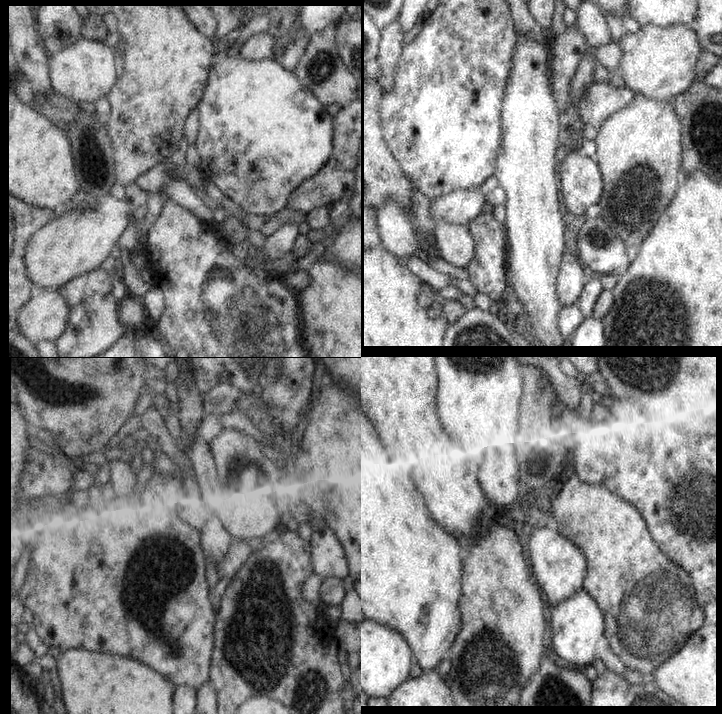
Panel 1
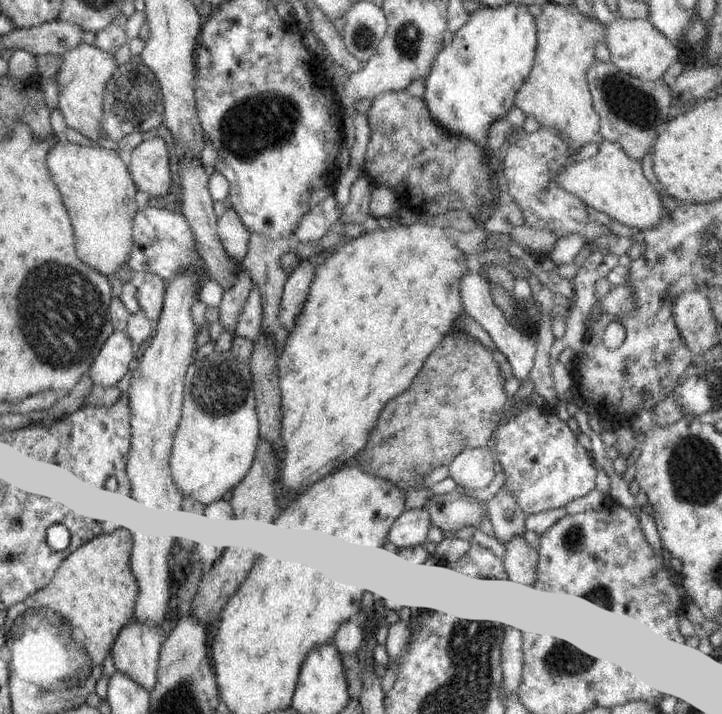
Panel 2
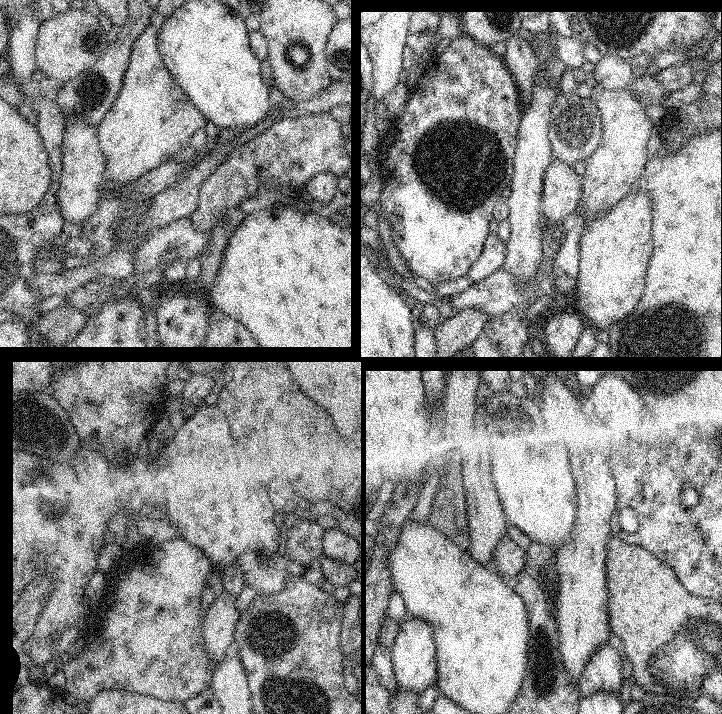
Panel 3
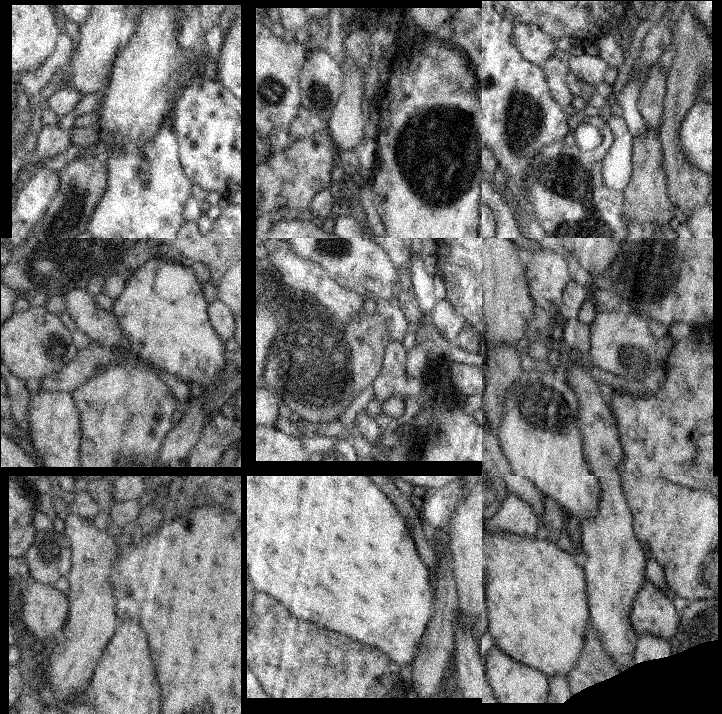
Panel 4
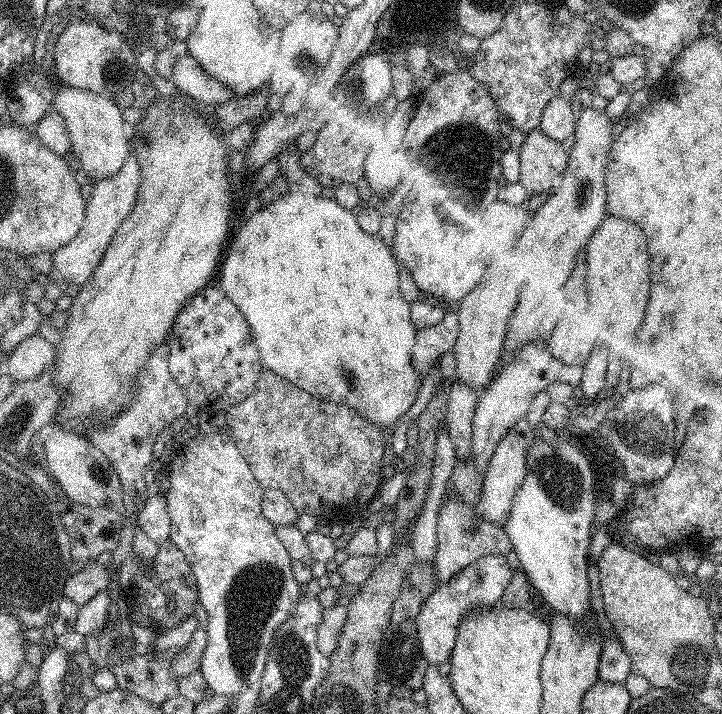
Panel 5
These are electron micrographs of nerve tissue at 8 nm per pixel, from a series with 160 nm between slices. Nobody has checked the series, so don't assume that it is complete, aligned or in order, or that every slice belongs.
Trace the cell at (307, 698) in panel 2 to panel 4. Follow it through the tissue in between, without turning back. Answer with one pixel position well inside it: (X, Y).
(702, 131)

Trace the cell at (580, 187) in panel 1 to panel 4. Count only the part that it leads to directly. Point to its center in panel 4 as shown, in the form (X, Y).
(46, 611)

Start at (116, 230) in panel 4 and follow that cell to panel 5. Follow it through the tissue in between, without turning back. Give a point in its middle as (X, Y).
(128, 441)

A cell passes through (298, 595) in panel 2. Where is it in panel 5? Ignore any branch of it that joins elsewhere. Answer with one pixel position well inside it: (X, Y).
(496, 670)

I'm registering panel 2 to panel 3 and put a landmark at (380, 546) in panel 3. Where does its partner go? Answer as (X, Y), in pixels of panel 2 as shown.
(361, 518)

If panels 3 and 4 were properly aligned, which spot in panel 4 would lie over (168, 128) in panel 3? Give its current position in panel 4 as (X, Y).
(148, 407)

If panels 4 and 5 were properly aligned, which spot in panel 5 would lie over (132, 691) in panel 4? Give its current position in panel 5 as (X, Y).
(621, 264)

